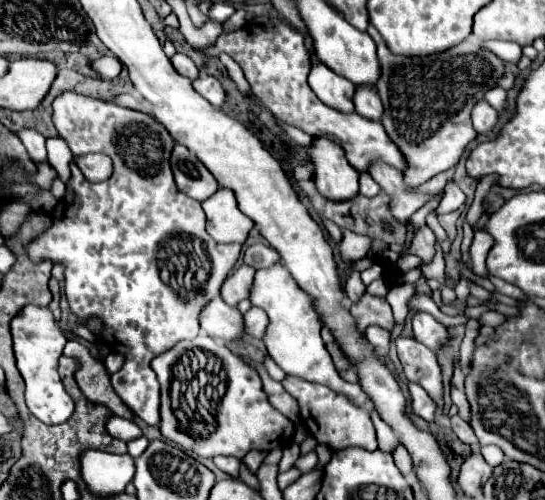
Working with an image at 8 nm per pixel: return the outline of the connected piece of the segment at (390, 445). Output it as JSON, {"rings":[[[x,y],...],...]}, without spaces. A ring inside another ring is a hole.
{"rings":[[[371,413],[371,419],[373,419],[373,425],[375,425],[375,429],[377,429],[379,449],[381,449],[381,451],[387,451],[387,453],[393,453],[393,451],[395,451],[395,445],[399,443],[399,441],[397,441],[397,435],[395,435],[393,429],[389,429],[389,425],[385,425],[385,421],[381,421],[375,413]]]}

